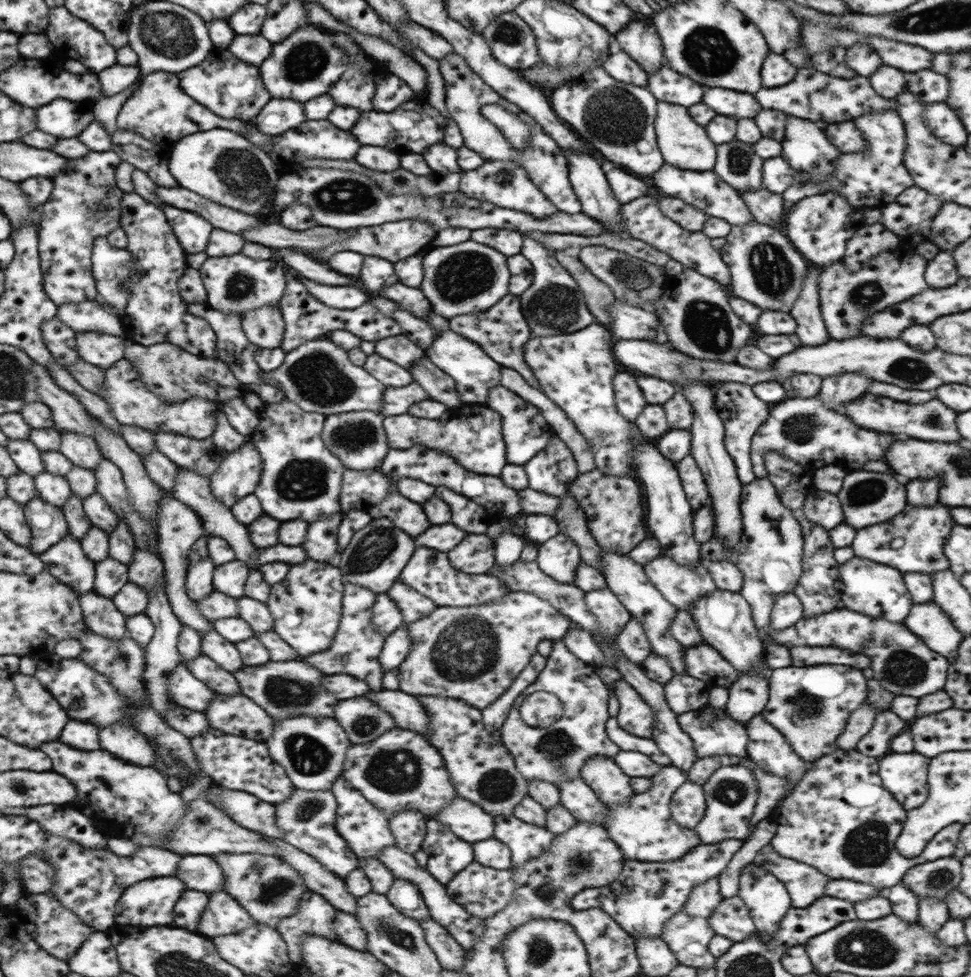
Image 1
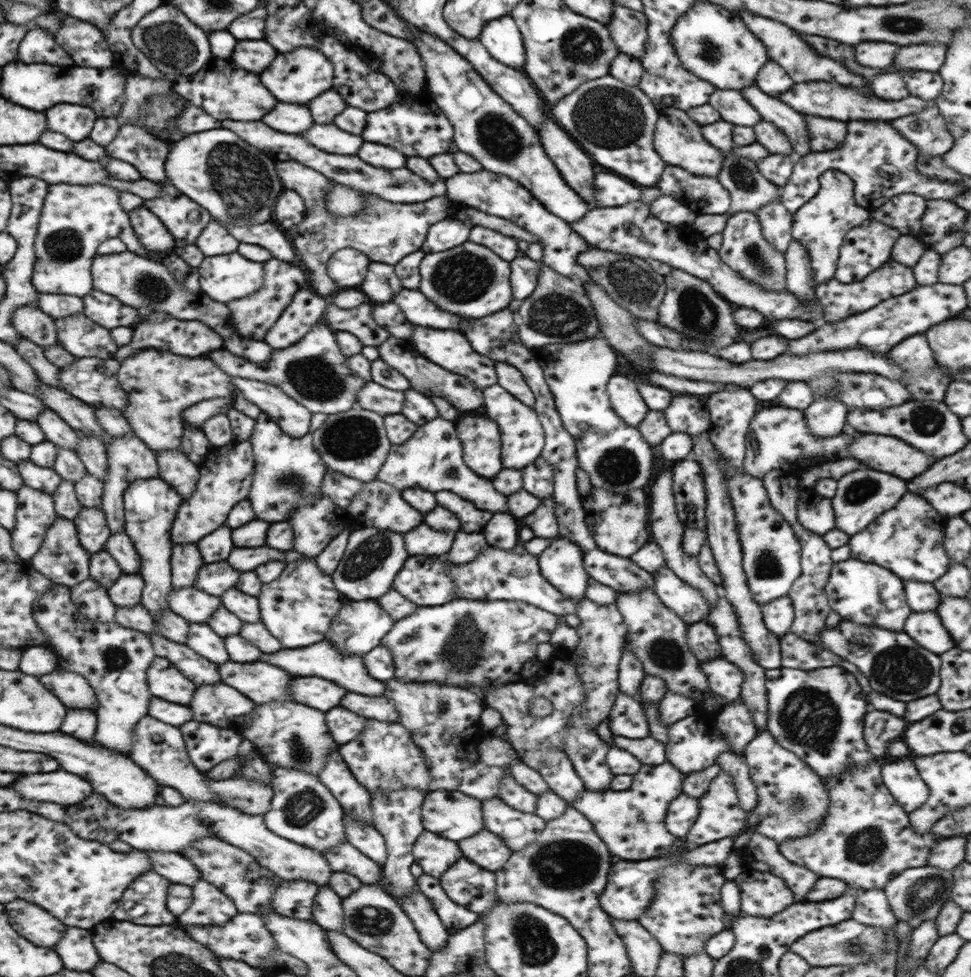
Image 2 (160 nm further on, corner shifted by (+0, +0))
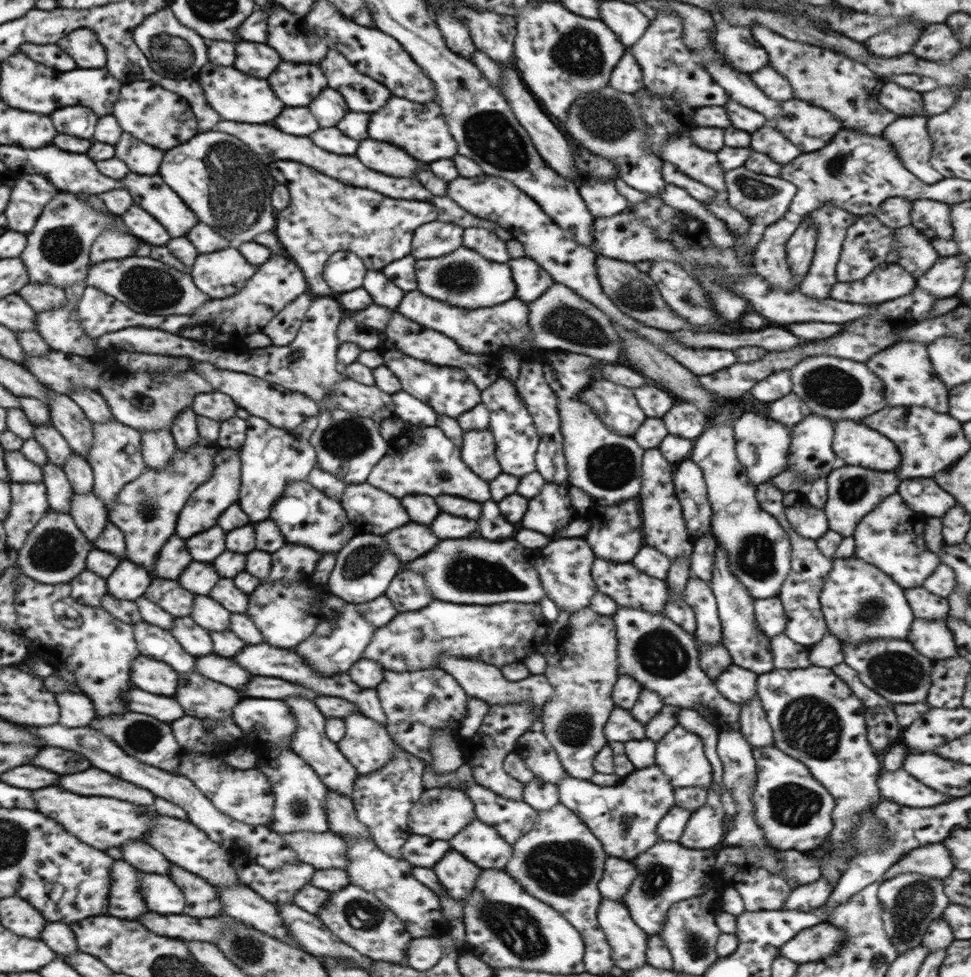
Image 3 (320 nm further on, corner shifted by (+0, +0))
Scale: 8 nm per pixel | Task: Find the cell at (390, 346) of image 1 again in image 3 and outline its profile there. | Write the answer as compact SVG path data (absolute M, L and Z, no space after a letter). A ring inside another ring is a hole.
M399 350L382 351L383 364L388 366L402 384L404 391L410 393L414 398L426 402L437 415L456 418L474 405L481 402L481 390L468 378L468 375L458 368L448 366L432 366L426 362L418 362L414 358L400 354Z

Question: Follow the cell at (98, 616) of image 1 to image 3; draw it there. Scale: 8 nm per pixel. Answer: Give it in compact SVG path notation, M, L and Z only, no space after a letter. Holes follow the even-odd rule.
M87 569L69 583L71 597L86 606L101 607L101 598L108 593L106 579Z

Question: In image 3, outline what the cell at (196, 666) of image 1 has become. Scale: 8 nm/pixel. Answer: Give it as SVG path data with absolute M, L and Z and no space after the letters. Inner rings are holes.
M140 622L133 628L134 641L140 655L168 663L178 674L195 671L197 657L188 654L169 630L163 630L146 622Z

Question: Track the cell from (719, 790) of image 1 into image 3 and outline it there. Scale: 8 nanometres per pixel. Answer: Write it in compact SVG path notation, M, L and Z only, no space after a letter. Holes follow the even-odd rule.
M712 783L707 789L706 804L691 814L678 842L689 849L713 850L722 843L728 821L720 794L713 790Z

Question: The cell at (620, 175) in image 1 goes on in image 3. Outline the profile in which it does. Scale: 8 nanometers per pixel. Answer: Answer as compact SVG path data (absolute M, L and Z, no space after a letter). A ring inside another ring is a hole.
M593 179L580 186L579 193L594 218L608 218L628 208L629 202L613 182Z

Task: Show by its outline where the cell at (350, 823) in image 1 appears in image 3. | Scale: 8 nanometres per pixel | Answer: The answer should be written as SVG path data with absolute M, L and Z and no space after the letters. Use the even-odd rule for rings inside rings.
M286 697L282 701L288 705L289 712L297 724L296 730L291 734L291 749L314 770L328 789L351 798L359 774L340 752L337 743L327 737L325 733L327 718L318 710L314 701L302 697Z

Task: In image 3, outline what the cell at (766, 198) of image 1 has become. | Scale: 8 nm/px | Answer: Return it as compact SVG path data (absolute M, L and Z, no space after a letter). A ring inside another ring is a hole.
M787 213L778 222L768 225L753 252L755 272L776 289L795 289L795 284L792 283L793 272L787 263L785 244L803 219L800 215Z

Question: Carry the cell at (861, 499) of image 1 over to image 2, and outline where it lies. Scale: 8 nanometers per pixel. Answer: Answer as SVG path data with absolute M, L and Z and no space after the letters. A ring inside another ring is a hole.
M870 468L854 470L838 479L836 495L831 499L836 517L836 529L848 535L860 533L872 524L876 518L884 512L892 510L894 505L900 502L900 498L906 494L906 482L884 474L884 471L872 470Z

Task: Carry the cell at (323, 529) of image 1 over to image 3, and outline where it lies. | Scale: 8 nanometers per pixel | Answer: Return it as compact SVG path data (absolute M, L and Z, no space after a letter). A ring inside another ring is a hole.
M294 482L286 486L284 494L272 505L270 518L280 527L280 533L288 543L306 546L326 555L338 553L351 538L358 534L358 528L348 519L340 502L306 482Z

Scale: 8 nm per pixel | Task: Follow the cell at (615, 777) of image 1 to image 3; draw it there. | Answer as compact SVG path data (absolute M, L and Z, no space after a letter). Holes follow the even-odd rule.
M588 606L578 612L571 613L568 625L553 641L546 644L548 650L544 655L547 667L544 674L554 687L554 696L543 706L539 728L556 749L560 763L568 772L567 774L574 778L589 780L596 773L594 771L594 757L604 745L608 744L603 732L608 717L615 709L612 691L620 675L617 665L616 626L612 617L598 614Z

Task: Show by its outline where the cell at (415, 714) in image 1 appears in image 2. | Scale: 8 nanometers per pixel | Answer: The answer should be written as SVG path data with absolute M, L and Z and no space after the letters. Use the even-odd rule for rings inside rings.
M354 692L346 693L339 706L348 708L366 718L398 723L394 703L383 694L380 696L364 696Z

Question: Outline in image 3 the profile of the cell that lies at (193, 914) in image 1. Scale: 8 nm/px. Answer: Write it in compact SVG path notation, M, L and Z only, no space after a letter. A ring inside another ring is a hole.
M139 872L139 889L143 901L158 914L182 914L186 907L182 890L168 875Z

